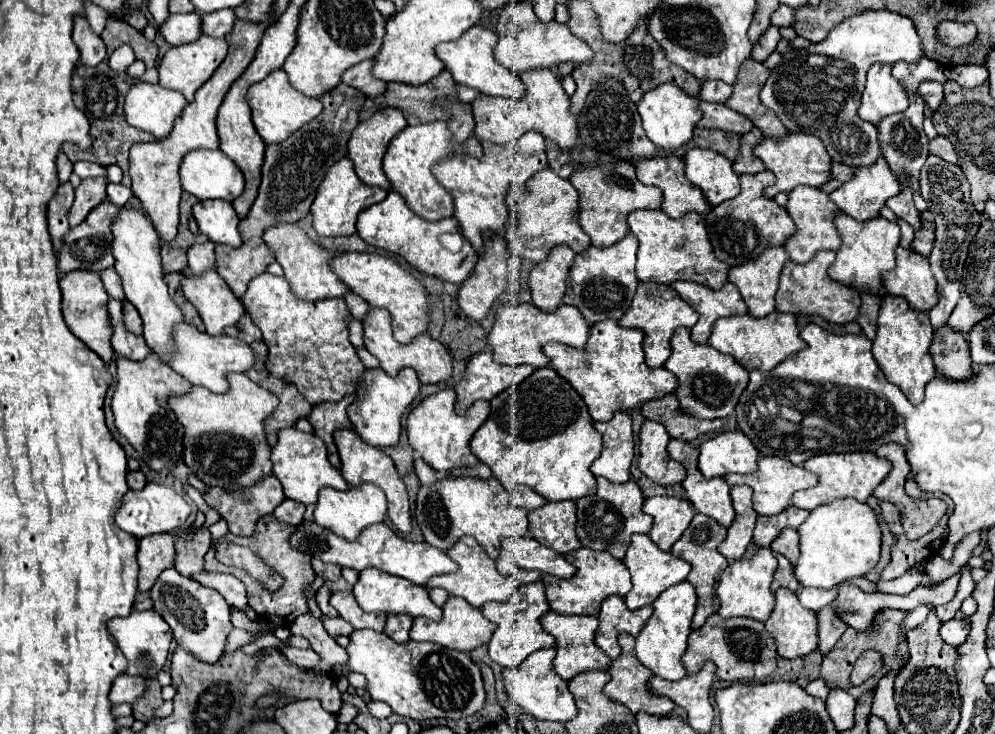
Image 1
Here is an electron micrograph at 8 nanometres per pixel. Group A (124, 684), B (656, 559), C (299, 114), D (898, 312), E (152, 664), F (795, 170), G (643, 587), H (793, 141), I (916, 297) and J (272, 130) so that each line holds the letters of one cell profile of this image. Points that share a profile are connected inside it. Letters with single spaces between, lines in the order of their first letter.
A
B G
C J
D
E
F H
I

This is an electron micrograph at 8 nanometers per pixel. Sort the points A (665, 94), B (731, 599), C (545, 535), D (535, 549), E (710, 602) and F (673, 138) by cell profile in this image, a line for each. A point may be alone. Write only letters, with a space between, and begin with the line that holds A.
A F
B
C
D
E

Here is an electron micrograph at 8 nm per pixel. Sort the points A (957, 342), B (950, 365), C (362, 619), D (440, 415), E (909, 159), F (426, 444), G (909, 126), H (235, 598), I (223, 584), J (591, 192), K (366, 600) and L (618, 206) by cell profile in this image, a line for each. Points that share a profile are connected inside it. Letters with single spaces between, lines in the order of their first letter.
A B
C
D F
E G
H I
J L
K

